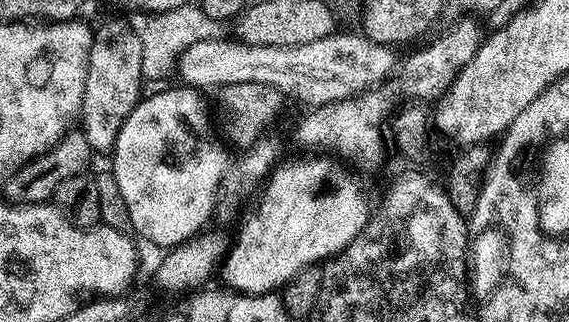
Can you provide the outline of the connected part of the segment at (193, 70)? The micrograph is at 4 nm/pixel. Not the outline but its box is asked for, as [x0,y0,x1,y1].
[177,31,396,107]

